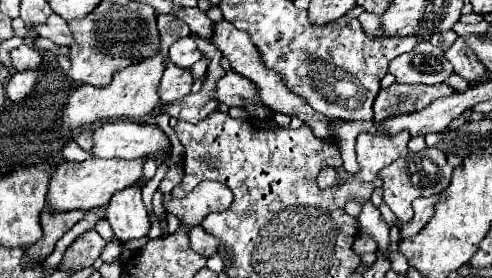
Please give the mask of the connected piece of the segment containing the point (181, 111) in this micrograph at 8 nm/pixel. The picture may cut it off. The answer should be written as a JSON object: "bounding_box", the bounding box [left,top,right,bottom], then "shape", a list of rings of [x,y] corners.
{"bounding_box":[159,36,225,124],"shape":[[[195,36],[195,40],[203,52],[203,58],[209,60],[201,90],[197,94],[185,96],[183,100],[177,100],[159,110],[159,112],[167,112],[169,116],[175,116],[179,120],[191,122],[191,124],[199,124],[203,118],[207,118],[209,114],[213,114],[219,108],[219,102],[215,100],[213,92],[215,92],[217,80],[221,80],[221,76],[225,74],[225,70],[221,66],[221,58],[223,58],[221,50],[215,44],[211,44],[209,40],[201,40],[199,36]]]}

